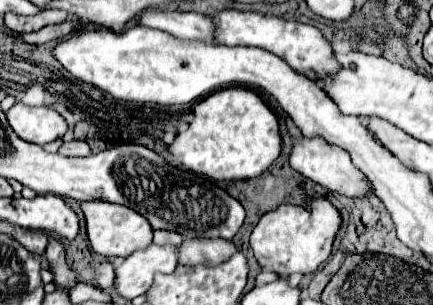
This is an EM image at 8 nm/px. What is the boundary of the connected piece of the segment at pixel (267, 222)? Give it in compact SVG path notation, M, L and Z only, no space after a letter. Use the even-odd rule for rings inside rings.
M325 198L313 200L309 206L281 204L277 210L271 210L259 218L251 232L249 244L261 268L267 268L279 276L289 276L293 272L311 274L323 260L327 260L339 224L341 218L337 208Z

